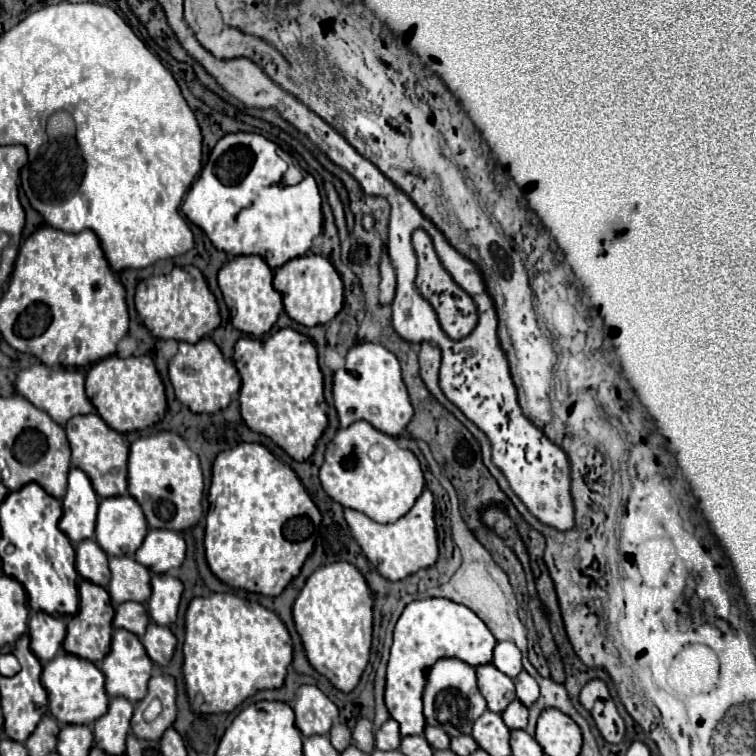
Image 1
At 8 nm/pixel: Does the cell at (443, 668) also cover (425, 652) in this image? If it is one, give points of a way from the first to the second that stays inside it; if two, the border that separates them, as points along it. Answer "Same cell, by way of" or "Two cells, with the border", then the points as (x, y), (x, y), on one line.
Two cells, with the border (427, 724), (423, 714), (422, 695), (426, 686), (428, 669), (438, 659), (443, 658), (461, 659), (464, 663), (468, 663), (468, 665), (475, 668)

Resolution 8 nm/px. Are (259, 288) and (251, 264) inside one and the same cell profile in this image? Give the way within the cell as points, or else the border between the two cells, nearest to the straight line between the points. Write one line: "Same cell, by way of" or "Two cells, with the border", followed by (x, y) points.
Same cell, by way of (252, 277)

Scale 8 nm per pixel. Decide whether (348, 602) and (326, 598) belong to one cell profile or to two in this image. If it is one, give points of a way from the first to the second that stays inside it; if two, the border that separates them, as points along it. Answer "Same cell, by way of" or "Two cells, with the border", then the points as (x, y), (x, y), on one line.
Same cell, by way of (337, 602)

